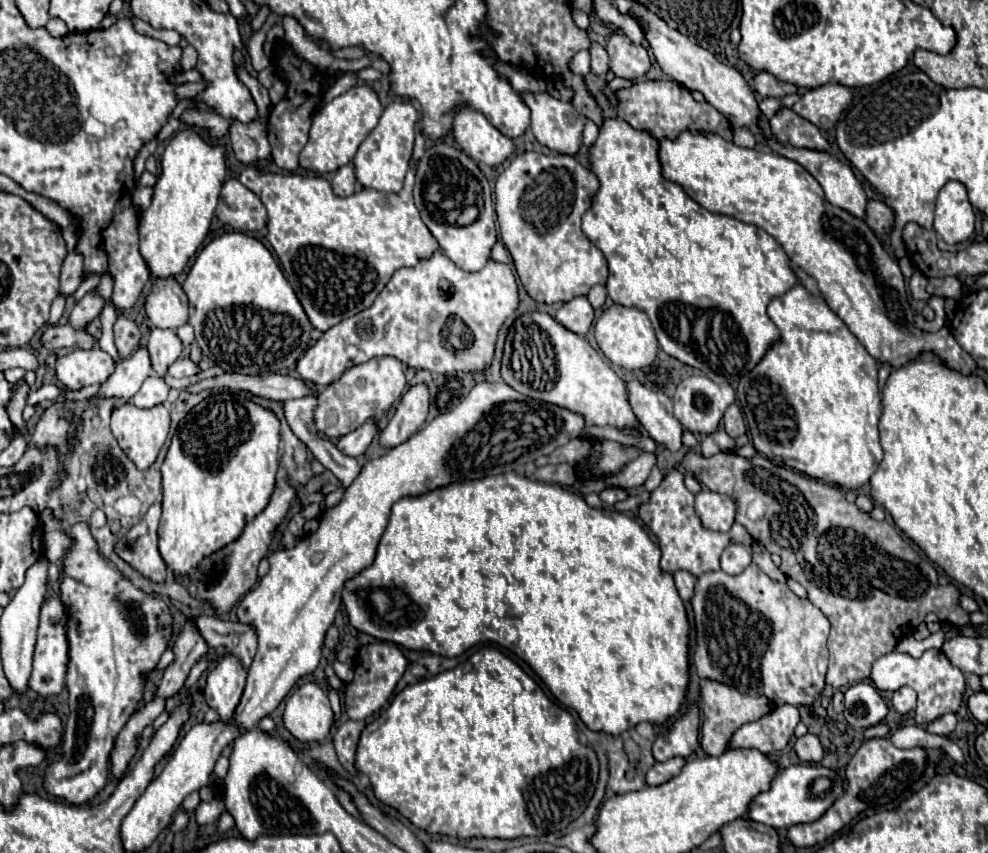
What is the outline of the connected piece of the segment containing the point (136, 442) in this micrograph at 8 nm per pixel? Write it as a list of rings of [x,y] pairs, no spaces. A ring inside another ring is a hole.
[[[127,402],[123,406],[113,408],[113,412],[111,412],[111,430],[113,430],[113,436],[117,438],[121,450],[135,462],[137,468],[145,470],[155,462],[161,446],[167,440],[169,410],[163,404],[157,404],[157,408],[137,408],[131,402]]]

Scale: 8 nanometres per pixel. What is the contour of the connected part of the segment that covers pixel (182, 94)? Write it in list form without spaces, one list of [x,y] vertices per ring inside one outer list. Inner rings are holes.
[[[205,81],[198,83],[185,83],[180,85],[180,88],[177,88],[175,93],[177,94],[179,100],[182,100],[183,98],[194,98],[197,94],[202,92],[206,86],[207,83]]]

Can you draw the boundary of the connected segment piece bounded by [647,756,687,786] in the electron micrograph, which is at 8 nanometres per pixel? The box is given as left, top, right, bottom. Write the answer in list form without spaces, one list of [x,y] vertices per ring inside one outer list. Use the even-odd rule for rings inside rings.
[[[675,756],[673,760],[667,760],[667,762],[655,762],[653,768],[647,772],[647,784],[649,786],[659,786],[659,784],[671,780],[673,776],[677,776],[681,772],[685,762],[687,760],[681,758],[681,756]]]

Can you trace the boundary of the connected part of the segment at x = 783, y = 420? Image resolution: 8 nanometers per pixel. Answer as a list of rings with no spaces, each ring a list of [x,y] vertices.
[[[801,282],[783,296],[773,298],[767,306],[767,314],[779,330],[779,340],[769,346],[761,362],[753,372],[747,372],[737,386],[737,398],[757,452],[787,468],[841,488],[853,490],[867,484],[883,458],[877,430],[881,394],[873,356],[865,352],[865,346],[827,306],[823,296],[809,292]]]

